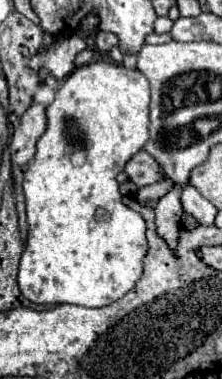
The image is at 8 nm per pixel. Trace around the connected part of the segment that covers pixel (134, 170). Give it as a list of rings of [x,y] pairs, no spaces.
[[[145,151],[135,153],[135,157],[131,157],[131,161],[127,161],[125,173],[127,173],[129,181],[133,181],[137,187],[145,187],[145,185],[161,181],[159,165]]]

